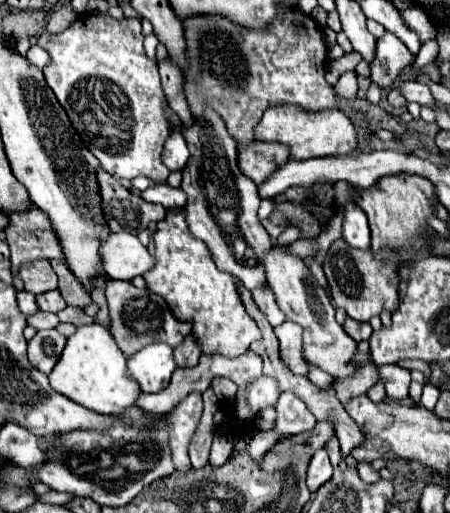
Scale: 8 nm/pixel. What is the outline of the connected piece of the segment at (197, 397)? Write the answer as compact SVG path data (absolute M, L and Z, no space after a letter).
M194 392L190 396L186 396L172 412L168 412L164 416L168 416L166 426L172 428L170 430L170 450L172 450L174 466L176 466L176 470L186 472L190 466L188 442L202 416L202 394Z

